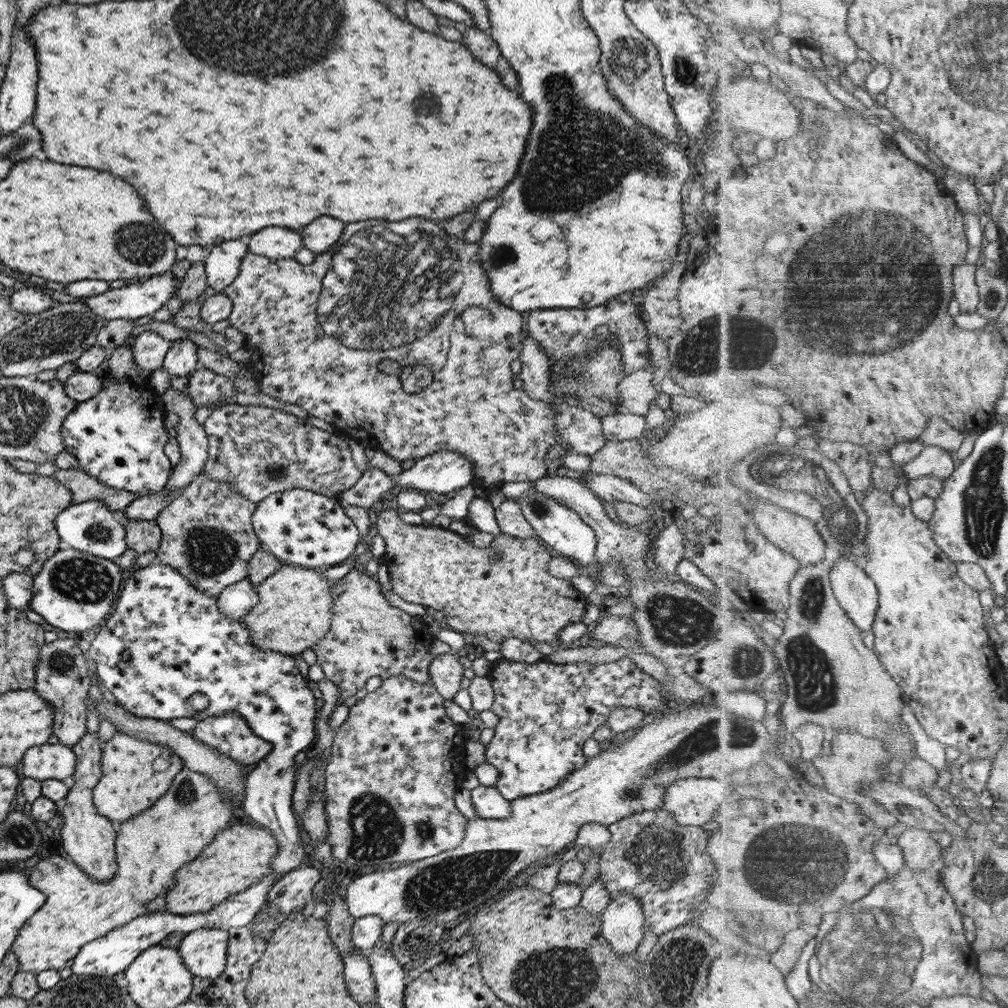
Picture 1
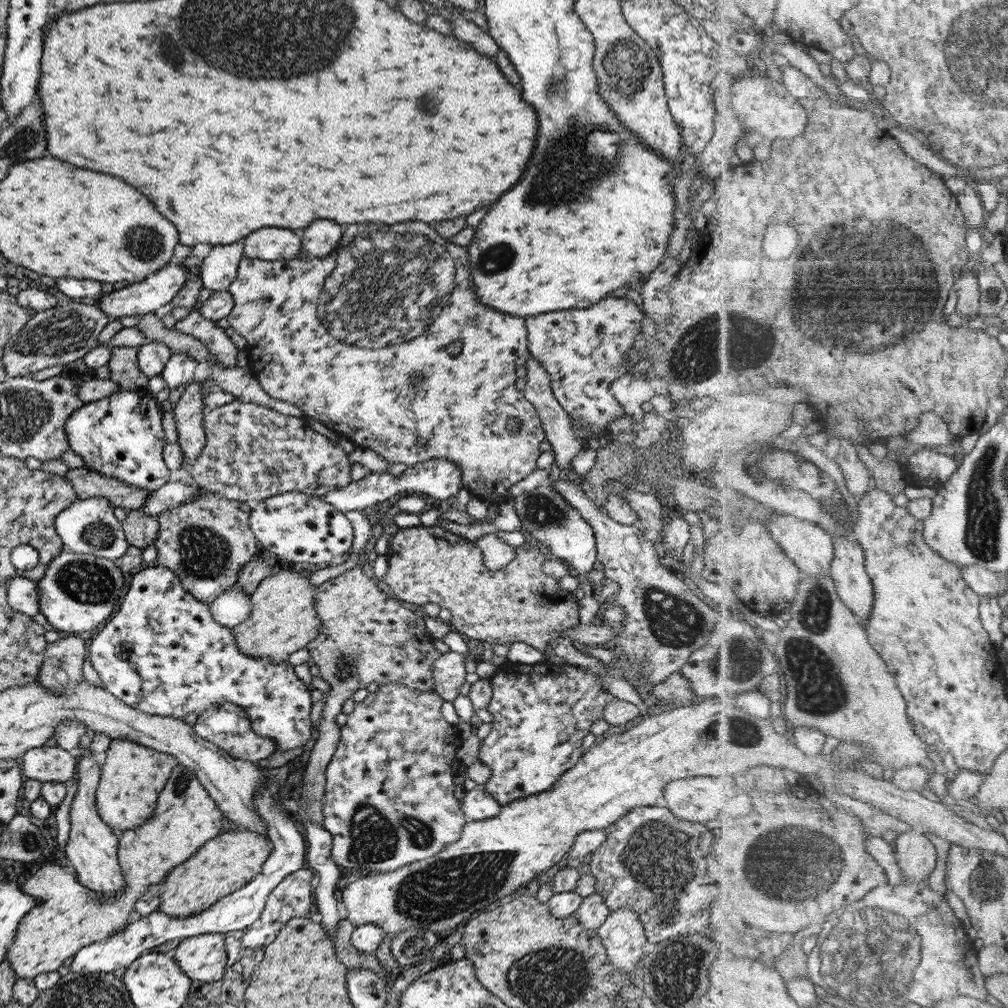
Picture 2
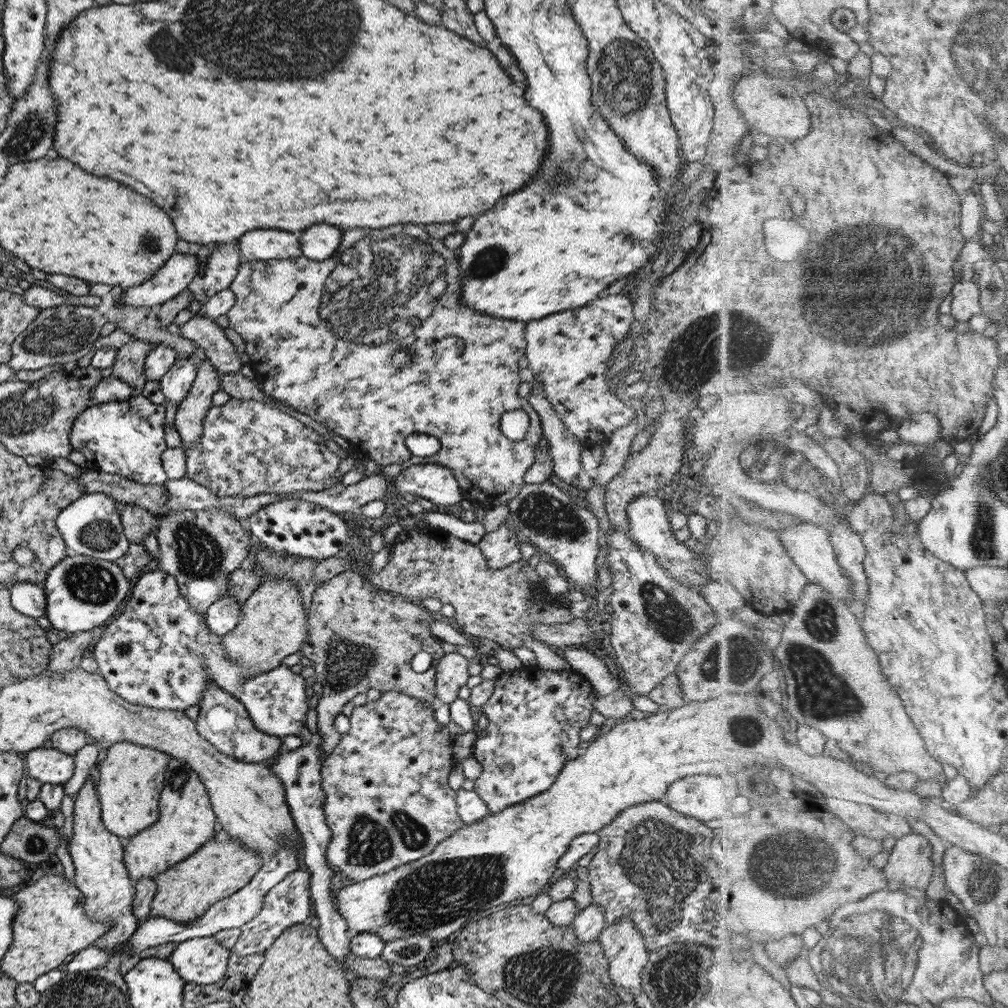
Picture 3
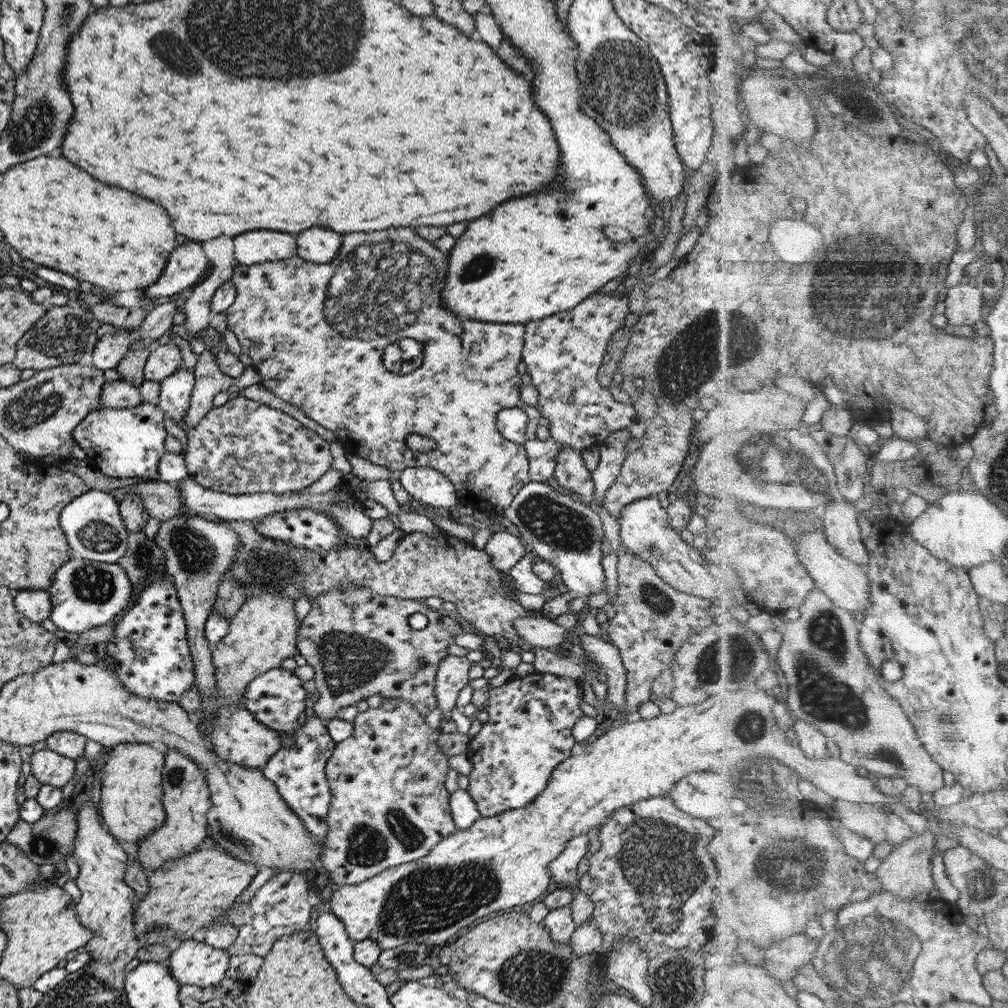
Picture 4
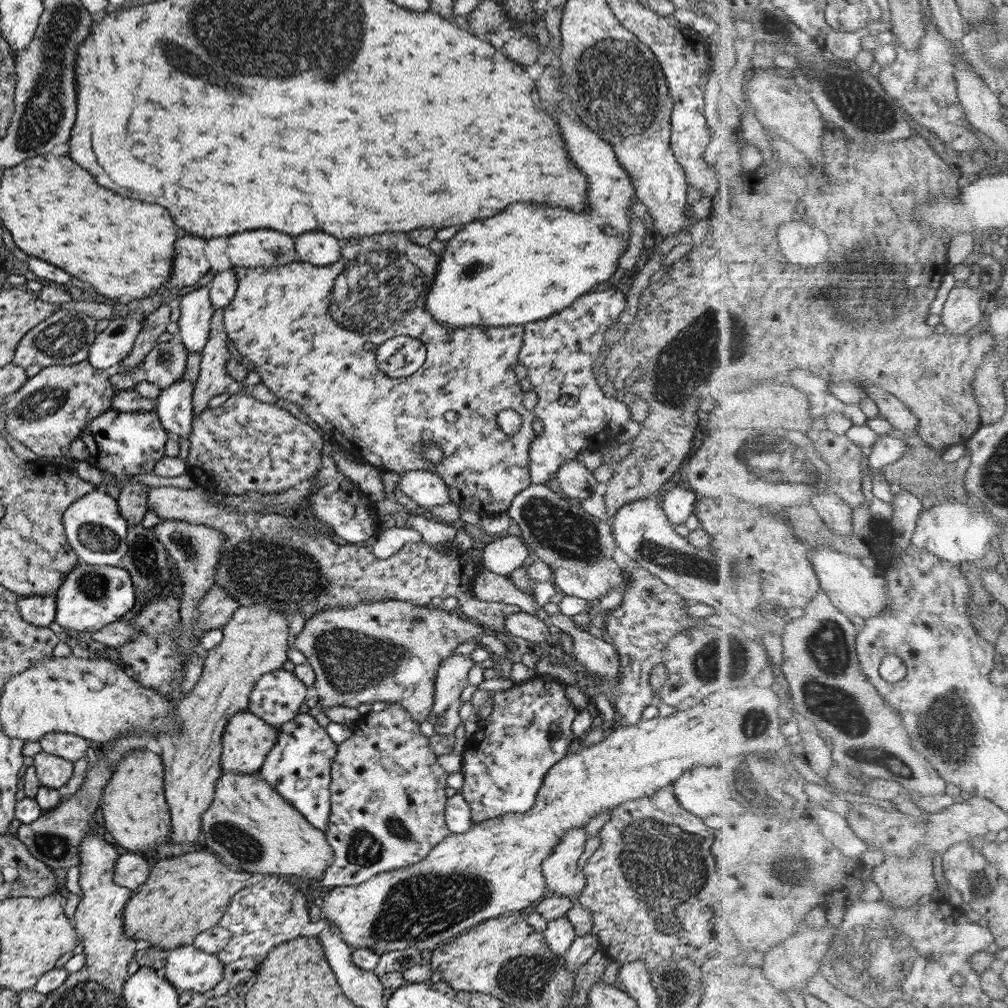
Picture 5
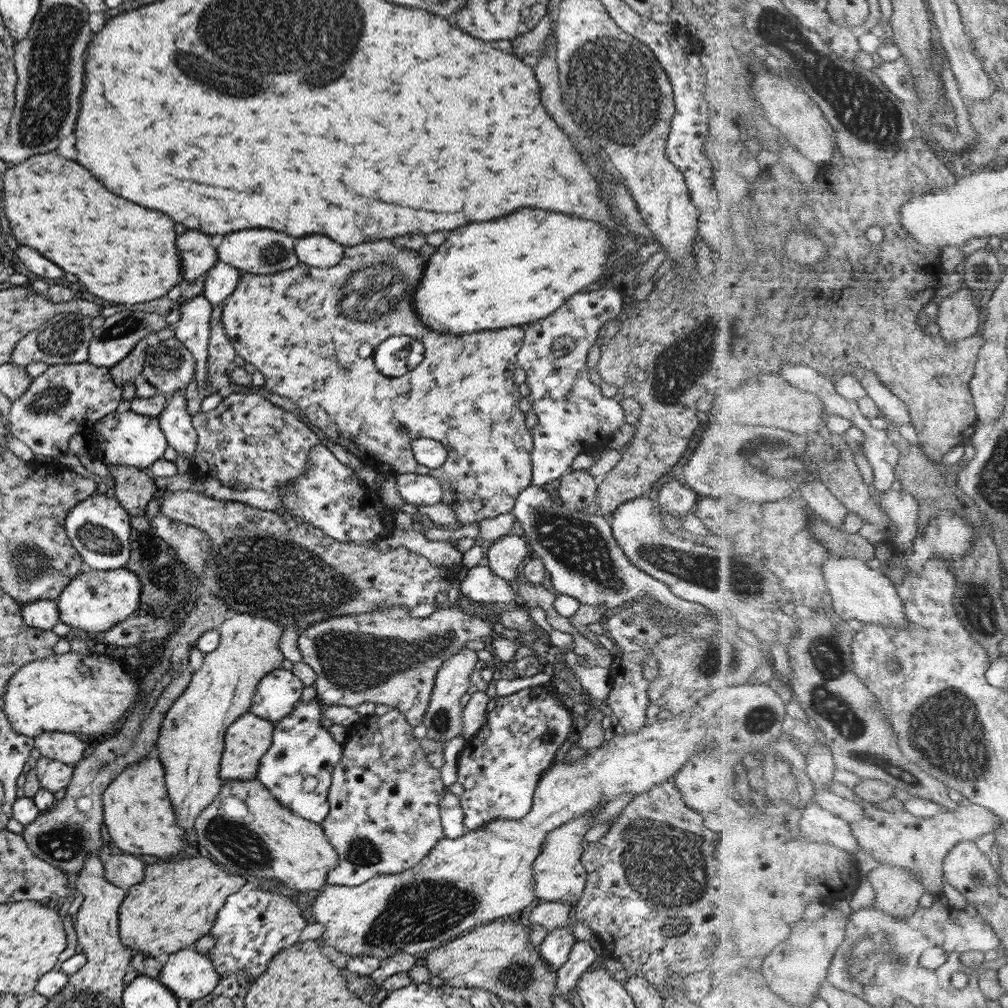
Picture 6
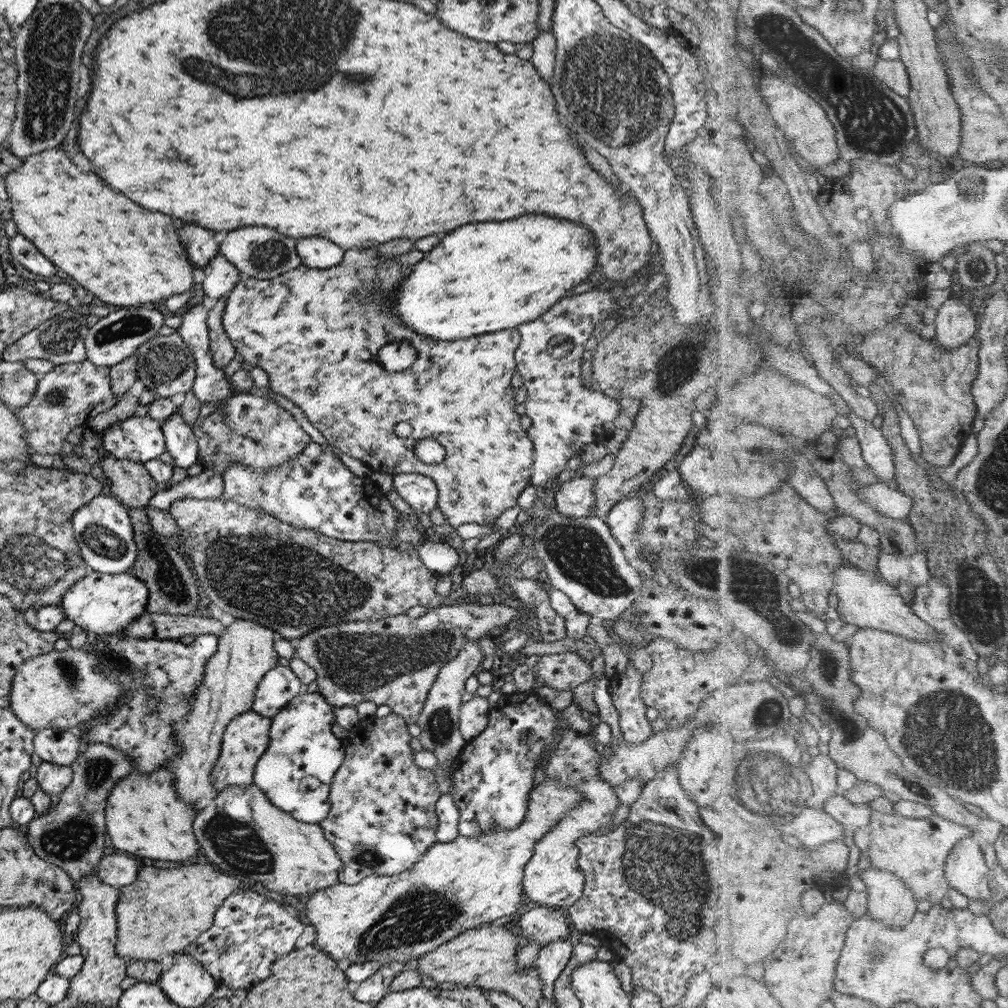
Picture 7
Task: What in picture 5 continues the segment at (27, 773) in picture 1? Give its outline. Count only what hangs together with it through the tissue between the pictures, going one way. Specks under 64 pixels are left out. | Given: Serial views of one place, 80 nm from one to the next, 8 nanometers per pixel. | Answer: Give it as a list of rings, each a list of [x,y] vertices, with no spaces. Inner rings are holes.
[[[43,751],[33,755],[32,759],[32,767],[40,786],[57,790],[69,780],[73,772],[73,763],[71,761]]]

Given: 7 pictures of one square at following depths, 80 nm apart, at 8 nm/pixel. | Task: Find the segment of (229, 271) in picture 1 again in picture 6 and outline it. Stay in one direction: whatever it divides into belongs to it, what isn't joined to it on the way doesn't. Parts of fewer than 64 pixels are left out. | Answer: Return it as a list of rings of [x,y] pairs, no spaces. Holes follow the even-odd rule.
[[[196,295],[180,304],[179,320],[173,328],[174,338],[194,359],[195,382],[199,393],[207,395],[207,346],[212,304],[202,295]]]

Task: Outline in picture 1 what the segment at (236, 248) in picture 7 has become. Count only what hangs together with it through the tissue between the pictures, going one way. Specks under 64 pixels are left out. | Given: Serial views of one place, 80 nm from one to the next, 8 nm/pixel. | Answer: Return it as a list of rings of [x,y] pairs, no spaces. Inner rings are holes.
[[[263,228],[247,242],[247,252],[270,259],[292,258],[301,249],[302,238],[293,230],[285,228]]]

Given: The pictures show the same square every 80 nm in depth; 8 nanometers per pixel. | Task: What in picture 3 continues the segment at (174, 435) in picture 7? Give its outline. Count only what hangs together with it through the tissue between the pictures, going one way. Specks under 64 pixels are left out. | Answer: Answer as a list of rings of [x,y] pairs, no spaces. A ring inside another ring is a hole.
[[[172,355],[169,368],[161,376],[159,386],[164,404],[178,405],[191,388],[196,375],[196,366],[191,360]]]

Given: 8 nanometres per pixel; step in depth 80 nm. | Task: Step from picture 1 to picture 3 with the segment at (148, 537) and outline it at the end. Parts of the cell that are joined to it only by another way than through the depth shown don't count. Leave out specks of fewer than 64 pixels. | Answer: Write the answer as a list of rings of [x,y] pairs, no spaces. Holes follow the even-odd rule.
[[[125,504],[120,513],[120,523],[129,543],[143,543],[149,532],[157,527],[158,518],[136,504]]]

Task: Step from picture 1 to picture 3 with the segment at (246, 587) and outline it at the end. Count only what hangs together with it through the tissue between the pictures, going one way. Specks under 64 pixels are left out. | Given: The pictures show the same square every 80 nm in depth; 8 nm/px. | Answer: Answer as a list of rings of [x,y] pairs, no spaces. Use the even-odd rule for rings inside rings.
[[[223,596],[207,607],[204,614],[209,632],[222,637],[228,633],[240,619],[240,605],[233,596]]]

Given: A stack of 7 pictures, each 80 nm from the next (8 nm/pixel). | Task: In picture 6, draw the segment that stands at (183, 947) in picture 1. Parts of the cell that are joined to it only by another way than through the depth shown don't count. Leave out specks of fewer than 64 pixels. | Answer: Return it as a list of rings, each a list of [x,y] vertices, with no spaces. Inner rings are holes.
[[[193,948],[171,953],[157,979],[179,999],[194,1001],[209,994],[220,979],[213,963]]]

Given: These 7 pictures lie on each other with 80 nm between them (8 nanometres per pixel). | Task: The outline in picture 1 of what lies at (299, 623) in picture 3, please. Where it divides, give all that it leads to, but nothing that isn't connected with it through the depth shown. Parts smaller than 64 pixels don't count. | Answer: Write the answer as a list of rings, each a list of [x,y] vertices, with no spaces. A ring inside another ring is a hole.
[[[283,563],[279,570],[264,578],[256,587],[257,603],[251,610],[244,614],[242,621],[248,628],[248,635],[252,645],[257,645],[261,650],[280,652],[289,656],[299,655],[304,650],[311,648],[316,640],[326,634],[330,627],[332,594],[330,586],[332,581],[325,579],[322,569],[306,569]]]

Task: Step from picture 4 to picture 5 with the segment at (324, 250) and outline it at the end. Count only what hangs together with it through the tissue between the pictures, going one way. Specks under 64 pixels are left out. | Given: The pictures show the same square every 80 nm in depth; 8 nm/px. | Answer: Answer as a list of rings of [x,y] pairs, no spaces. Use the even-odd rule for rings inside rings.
[[[307,232],[294,237],[296,259],[313,266],[327,266],[340,255],[342,242],[323,232]]]

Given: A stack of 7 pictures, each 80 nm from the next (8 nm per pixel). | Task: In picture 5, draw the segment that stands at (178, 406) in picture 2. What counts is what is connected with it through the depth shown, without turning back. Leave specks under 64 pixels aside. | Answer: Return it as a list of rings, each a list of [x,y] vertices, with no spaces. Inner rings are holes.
[[[223,309],[212,312],[208,340],[201,350],[197,383],[192,388],[192,415],[206,409],[206,403],[217,394],[239,393],[239,384],[225,370],[225,362],[231,359],[227,350],[228,339],[222,324]]]

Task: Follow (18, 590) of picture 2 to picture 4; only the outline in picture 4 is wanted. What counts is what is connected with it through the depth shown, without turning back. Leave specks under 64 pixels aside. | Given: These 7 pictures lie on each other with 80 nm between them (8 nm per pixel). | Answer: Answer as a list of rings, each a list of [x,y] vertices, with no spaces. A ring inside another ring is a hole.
[[[19,589],[13,593],[15,610],[30,621],[41,623],[48,618],[51,601],[46,591],[33,589]]]

